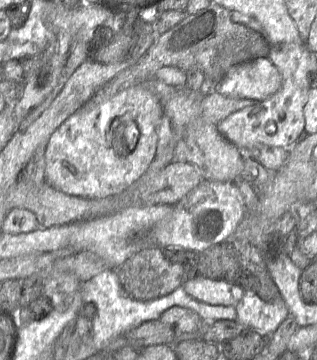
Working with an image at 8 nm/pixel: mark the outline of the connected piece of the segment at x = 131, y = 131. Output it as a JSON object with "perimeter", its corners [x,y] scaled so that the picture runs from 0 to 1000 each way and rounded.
{"perimeter":[[[407,239],[344,275],[278,281],[221,319],[158,378],[142,417],[142,497],[170,522],[259,556],[319,556],[385,536],[473,464],[498,397],[495,353],[514,297],[467,242]]]}

